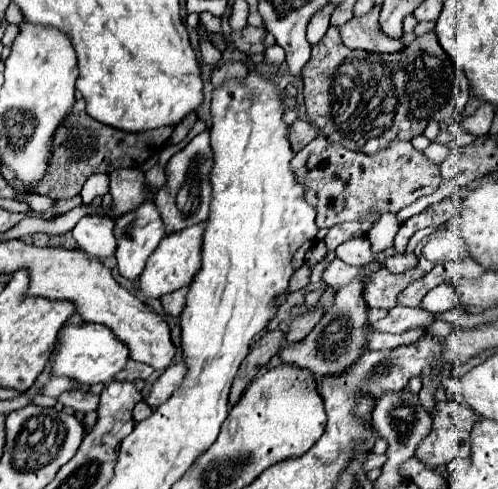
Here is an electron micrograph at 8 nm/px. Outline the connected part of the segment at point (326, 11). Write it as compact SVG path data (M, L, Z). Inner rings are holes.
M328 4L311 18L307 25L306 37L311 45L318 43L330 26L330 16L336 4Z

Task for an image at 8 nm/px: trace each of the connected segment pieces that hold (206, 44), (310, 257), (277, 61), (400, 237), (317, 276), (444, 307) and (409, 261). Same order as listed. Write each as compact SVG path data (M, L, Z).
M200 35L200 51L202 51L202 61L206 65L218 65L222 53L210 41L206 41L202 35Z
M316 241L312 247L310 247L310 251L308 251L308 255L306 255L306 263L308 265L314 265L314 263L318 263L324 255L326 255L326 243L324 241Z
M272 45L264 51L264 63L268 65L282 65L284 63L284 49L280 45Z
M442 199L436 205L426 207L422 213L410 217L406 223L402 223L400 231L396 233L394 239L394 247L398 253L404 253L404 247L408 243L408 239L414 235L414 231L424 229L424 227L432 227L432 225L440 225L446 223L448 219L452 219L452 215L456 215L456 201L454 199Z
M329 251L327 256L318 264L312 268L310 281L316 283L321 281L322 274L330 262L335 258L336 254L334 251Z
M440 283L432 291L428 291L428 295L424 297L422 309L430 311L430 313L444 313L450 309L456 309L456 303L458 303L458 297L456 297L454 285L452 283Z
M412 253L392 255L392 257L388 257L388 259L384 261L384 265L386 265L392 273L402 273L402 271L414 267L416 263L418 263L418 259L416 259L416 255L412 255Z

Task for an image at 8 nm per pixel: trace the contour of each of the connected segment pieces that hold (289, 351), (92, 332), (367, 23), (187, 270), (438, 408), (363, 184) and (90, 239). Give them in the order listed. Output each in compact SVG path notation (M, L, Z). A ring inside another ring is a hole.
M366 275L352 281L348 287L342 287L336 295L334 307L316 323L314 331L306 339L282 349L280 359L304 367L314 375L330 375L334 371L344 371L344 367L348 367L348 363L352 363L352 359L356 359L356 355L360 355L360 351L364 349L364 341L368 333L364 329L364 325L368 323L366 305L360 299L360 287L364 287L364 283L366 283Z
M86 323L82 327L64 327L60 333L60 353L54 361L54 375L66 375L76 381L94 385L94 383L110 383L128 363L130 351L106 325Z
M374 5L370 13L362 17L352 17L340 27L344 45L352 49L364 49L374 53L396 53L406 47L402 37L388 37L380 27L380 5Z
M206 221L196 223L194 227L186 227L182 231L164 235L164 239L156 247L156 251L148 257L146 269L140 275L140 289L148 297L162 297L166 293L172 293L172 291L192 283L194 275L202 267L202 235L204 235L204 229L206 229L204 225L206 225Z
M444 399L438 401L434 405L434 413L432 413L432 433L428 435L428 439L424 439L424 443L420 443L420 451L416 451L416 459L422 461L428 469L436 469L440 465L450 463L456 455L458 457L468 457L470 455L470 433L472 427L480 421L482 417L472 411L470 407L464 407L452 399ZM459 451L459 452L458 452Z
M318 135L294 155L290 167L306 187L304 199L316 209L318 227L332 227L344 221L368 221L374 213L396 213L418 197L434 193L442 183L438 165L422 151L416 151L412 143L404 141L392 141L392 145L380 149L376 155L364 155L332 145Z
M86 215L76 223L76 227L72 229L72 235L76 243L88 253L96 257L108 257L108 255L114 255L114 249L116 249L112 227L114 227L112 217Z

